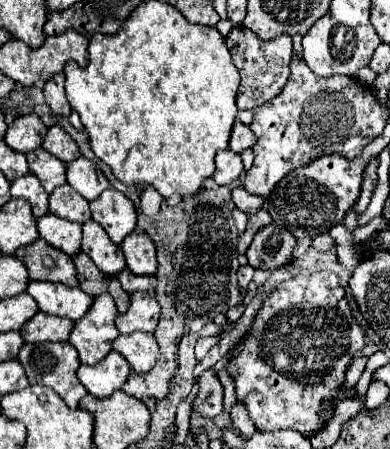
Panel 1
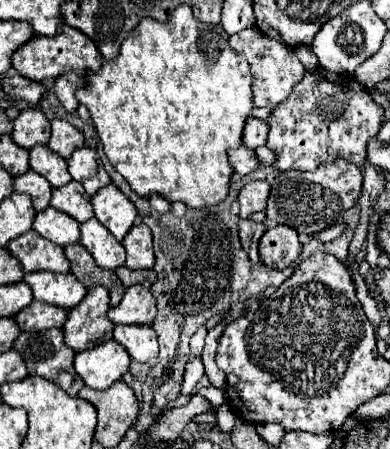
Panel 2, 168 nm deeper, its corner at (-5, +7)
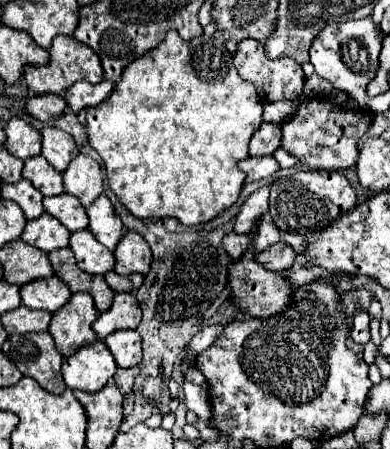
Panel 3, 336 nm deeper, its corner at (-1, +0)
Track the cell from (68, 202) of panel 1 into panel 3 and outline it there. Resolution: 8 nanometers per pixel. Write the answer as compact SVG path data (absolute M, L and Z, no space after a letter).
M68 193L56 197L44 197L44 211L56 217L68 231L80 231L88 227L88 215L80 201Z

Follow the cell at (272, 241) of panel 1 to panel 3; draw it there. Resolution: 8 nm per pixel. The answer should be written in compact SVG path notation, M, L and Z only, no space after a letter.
M276 243L258 253L258 263L268 271L288 271L294 263L294 249L286 243Z

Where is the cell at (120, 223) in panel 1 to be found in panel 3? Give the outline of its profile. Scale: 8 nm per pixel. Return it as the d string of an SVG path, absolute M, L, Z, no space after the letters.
M102 193L88 209L86 209L88 217L90 217L90 233L110 251L116 249L116 243L122 237L122 221L116 215L110 199Z

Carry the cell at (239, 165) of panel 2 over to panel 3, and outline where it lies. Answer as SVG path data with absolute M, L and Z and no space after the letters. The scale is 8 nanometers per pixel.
M248 157L238 163L238 167L248 175L248 181L260 181L272 177L280 165L274 157Z

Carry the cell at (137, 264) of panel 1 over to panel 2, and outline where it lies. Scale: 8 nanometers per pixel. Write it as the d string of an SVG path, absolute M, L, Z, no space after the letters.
M136 224L128 236L122 240L126 248L126 266L132 270L150 270L154 268L154 250L152 250L152 232L146 224Z

